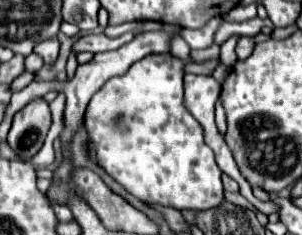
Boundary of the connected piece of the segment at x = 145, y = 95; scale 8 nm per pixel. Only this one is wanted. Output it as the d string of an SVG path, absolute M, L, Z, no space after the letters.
M217 45L191 51L187 61L171 53L147 55L133 63L125 75L111 77L91 97L85 111L85 127L97 147L99 163L137 199L179 211L205 211L223 201L221 169L203 139L201 125L183 105L185 65L211 57L219 57Z

